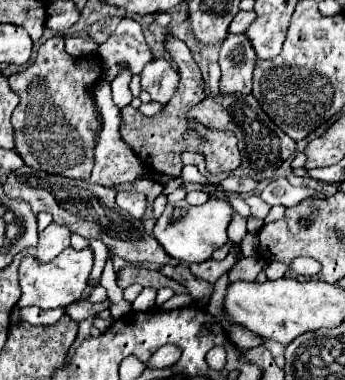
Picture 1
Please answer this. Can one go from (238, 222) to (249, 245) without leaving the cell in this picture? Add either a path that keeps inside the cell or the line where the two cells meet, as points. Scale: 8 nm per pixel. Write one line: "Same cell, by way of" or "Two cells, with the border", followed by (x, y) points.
Two cells, with the border (238, 245), (246, 236), (247, 231)

